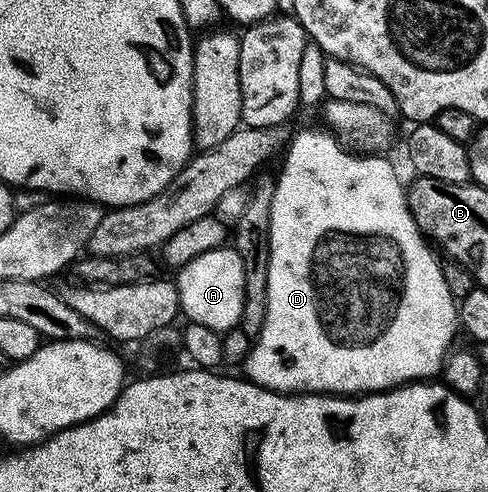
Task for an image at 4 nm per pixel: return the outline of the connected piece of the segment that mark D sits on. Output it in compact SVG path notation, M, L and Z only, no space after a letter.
M305 128L297 137L294 135L287 144L289 153L285 156L285 165L275 176L269 227L271 262L267 270L267 314L263 330L255 338L254 344L257 345L245 360L244 375L260 388L286 394L368 394L388 392L410 382L432 381L436 377L433 375L444 369L445 357L454 347L457 332L459 334L459 304L451 290L447 290L447 282L443 282L442 261L433 257L434 249L417 228L409 209L406 185L401 185L396 170L384 160L386 157L381 154L356 155L342 147L333 132L322 131Z

